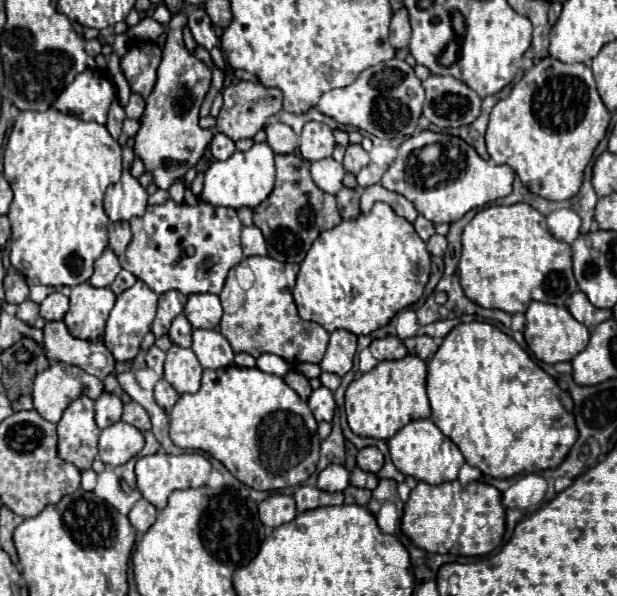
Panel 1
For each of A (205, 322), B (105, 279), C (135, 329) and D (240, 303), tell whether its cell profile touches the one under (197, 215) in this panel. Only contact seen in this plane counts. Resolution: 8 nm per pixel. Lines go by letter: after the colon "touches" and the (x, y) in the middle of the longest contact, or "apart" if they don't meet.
A: touches (203, 292)
B: touches (119, 262)
C: touches (149, 286)
D: touches (224, 281)

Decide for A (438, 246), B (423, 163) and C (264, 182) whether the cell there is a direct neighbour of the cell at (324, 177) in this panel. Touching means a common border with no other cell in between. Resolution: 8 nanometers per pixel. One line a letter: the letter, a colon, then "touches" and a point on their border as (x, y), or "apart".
A: apart
B: apart
C: apart

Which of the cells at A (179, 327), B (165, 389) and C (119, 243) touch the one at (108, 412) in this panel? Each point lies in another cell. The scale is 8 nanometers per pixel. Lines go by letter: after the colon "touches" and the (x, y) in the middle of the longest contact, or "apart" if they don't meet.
A: apart
B: apart
C: apart

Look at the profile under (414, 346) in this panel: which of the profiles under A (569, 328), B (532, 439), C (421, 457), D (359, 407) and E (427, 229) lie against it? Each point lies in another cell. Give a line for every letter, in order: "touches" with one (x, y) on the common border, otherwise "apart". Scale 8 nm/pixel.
A: apart
B: touches (434, 353)
C: apart
D: touches (418, 356)
E: apart

